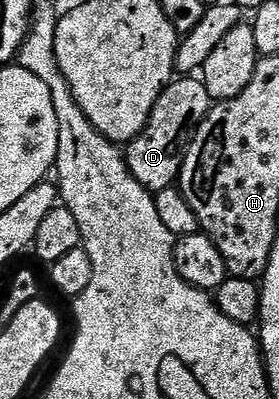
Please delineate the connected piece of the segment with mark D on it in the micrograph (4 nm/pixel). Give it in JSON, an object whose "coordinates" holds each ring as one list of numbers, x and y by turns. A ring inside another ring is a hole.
{"coordinates":[[177,78,161,91,151,110,147,126,135,139,129,141,123,152,131,174,144,188,156,194,159,190,172,188,178,183,183,149,191,133,209,113,210,107,207,86,201,78]]}

